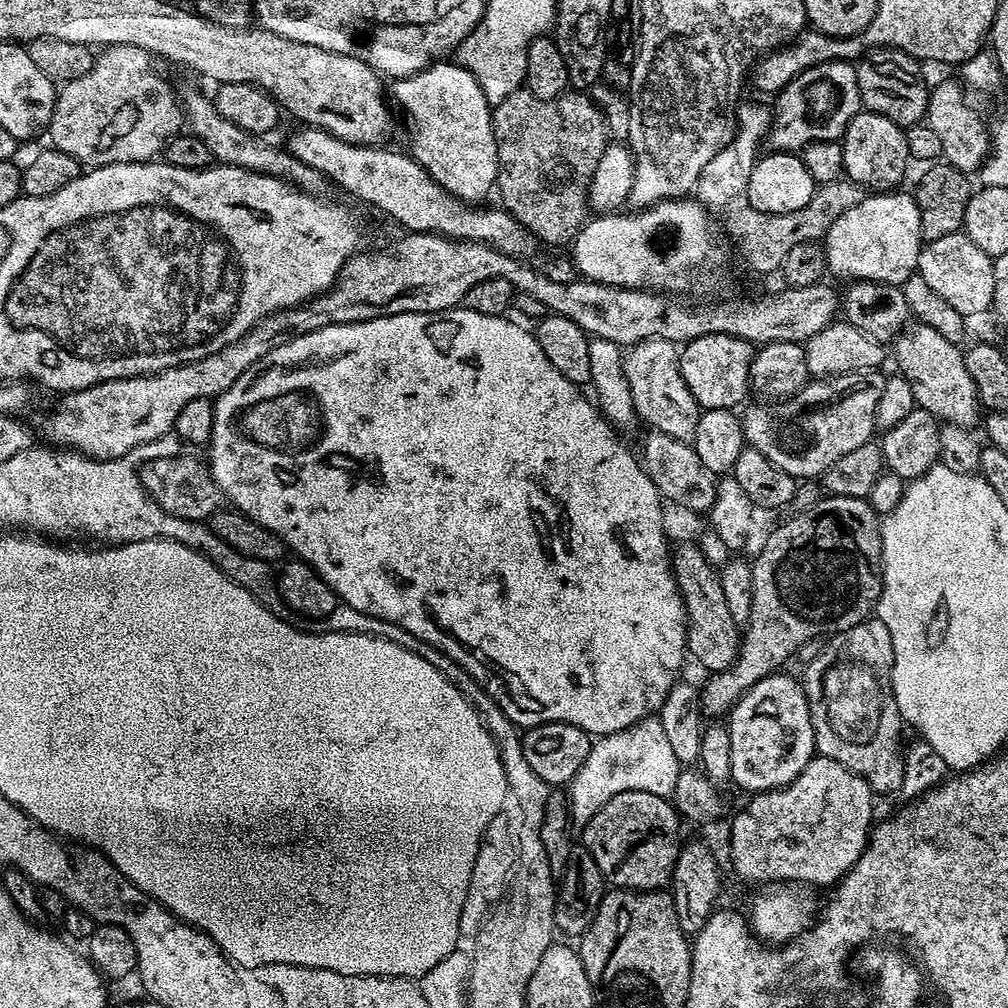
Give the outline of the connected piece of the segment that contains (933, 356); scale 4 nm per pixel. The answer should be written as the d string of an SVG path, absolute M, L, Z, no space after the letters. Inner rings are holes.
M913 323L905 327L896 337L896 364L899 375L910 382L910 390L914 390L914 398L919 407L926 409L937 421L946 424L957 424L971 429L972 423L982 416L982 405L976 392L974 379L966 370L965 353L957 345L946 342L942 334L930 330L930 326Z

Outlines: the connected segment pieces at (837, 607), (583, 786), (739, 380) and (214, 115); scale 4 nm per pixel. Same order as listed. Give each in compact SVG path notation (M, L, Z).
M825 495L812 508L807 508L805 512L797 512L789 515L789 520L785 524L780 524L768 537L764 540L764 545L760 548L760 553L756 556L756 561L751 561L751 570L753 576L753 606L750 607L749 622L742 632L740 642L740 654L736 658L736 663L725 672L714 672L707 677L708 681L699 689L699 710L705 717L720 718L725 714L731 713L736 707L736 703L740 701L740 697L744 695L748 689L753 688L759 680L764 676L773 675L784 663L795 657L796 651L799 650L800 644L819 636L827 637L829 634L837 632L845 632L848 628L852 628L856 624L865 623L873 615L876 603L880 601L880 591L884 585L882 575L882 565L880 563L880 525L881 517L876 513L867 499L859 500L858 498L846 498L845 496Z
M651 716L640 720L635 727L626 731L597 737L586 762L580 767L580 773L568 788L571 823L583 828L610 798L630 790L642 790L669 799L681 771L682 765L674 755L659 717Z
M710 333L696 337L683 345L680 352L680 369L690 394L699 402L701 409L732 410L745 403L744 395L749 395L749 368L755 356L755 347L748 340L730 334Z
M188 92L182 96L182 109L187 127L192 127L189 128L191 135L202 138L202 142L206 142L213 161L273 176L302 192L316 194L321 191L319 188L326 184L326 178L322 173L306 166L306 162L298 162L298 158L291 156L287 147L275 148L274 145L267 144L264 136L256 136L250 130L242 130L242 126L230 122L230 118L222 118L211 95L203 96L200 92Z

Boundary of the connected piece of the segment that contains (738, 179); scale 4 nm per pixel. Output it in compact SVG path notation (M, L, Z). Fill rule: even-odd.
M752 102L744 103L739 103L734 112L732 140L709 162L706 162L694 189L697 203L703 205L705 211L714 214L730 205L738 196L743 197L747 193L750 173L758 159L758 151L756 152L756 150L760 140L762 144L763 138L771 127L772 114L768 106Z

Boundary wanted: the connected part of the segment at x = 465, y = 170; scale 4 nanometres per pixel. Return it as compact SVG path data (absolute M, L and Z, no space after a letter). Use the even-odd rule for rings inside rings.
M459 62L429 64L418 74L401 76L390 84L390 100L404 111L410 155L457 200L479 205L500 176L498 146L492 129L492 108L472 74Z

